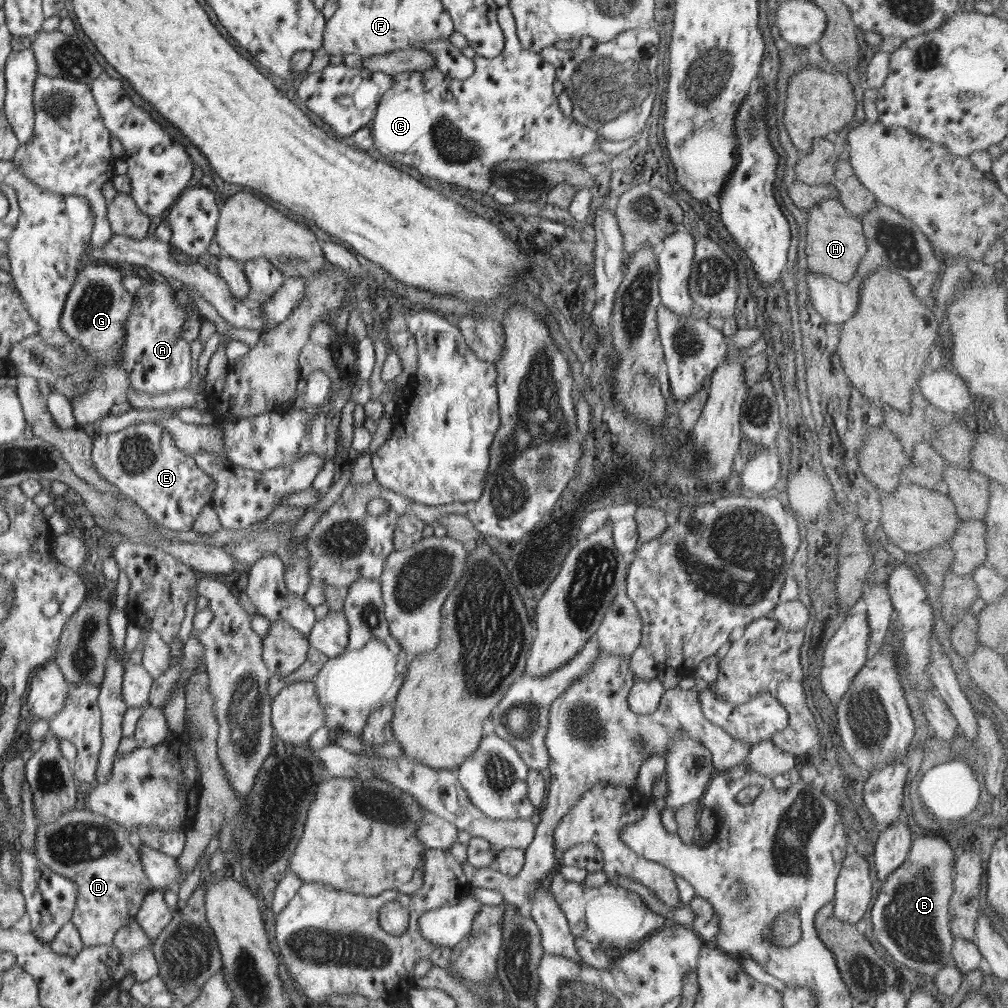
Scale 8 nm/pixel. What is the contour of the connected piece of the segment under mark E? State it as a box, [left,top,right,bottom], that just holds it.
[91,422,215,531]

